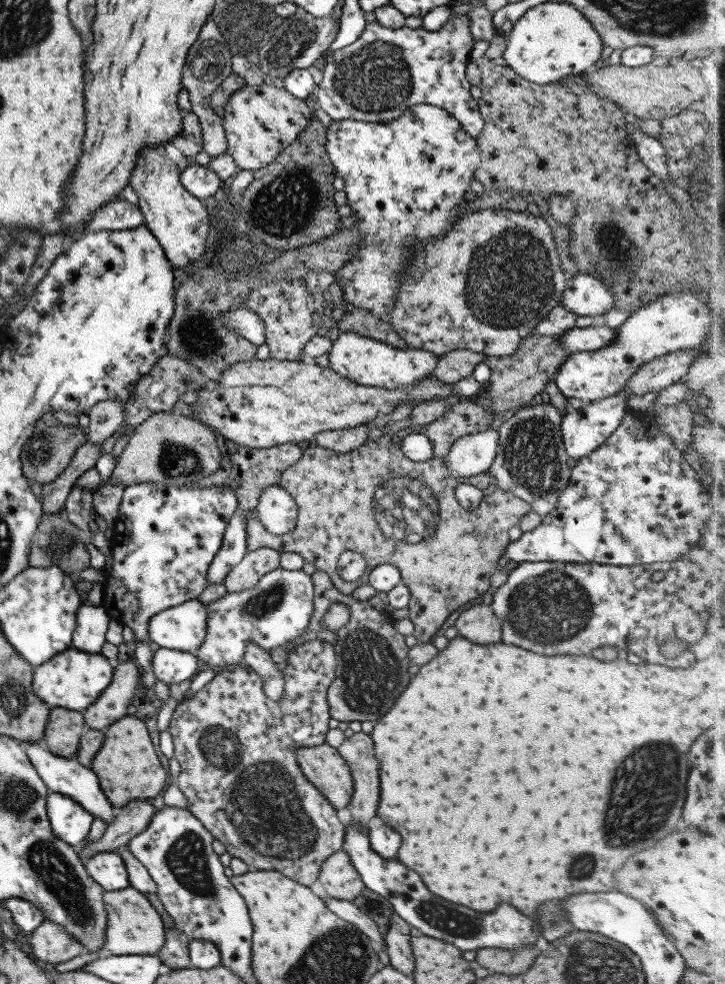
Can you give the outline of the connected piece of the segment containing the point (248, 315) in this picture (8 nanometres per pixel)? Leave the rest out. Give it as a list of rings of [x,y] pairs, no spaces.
[[[236,307],[223,312],[223,324],[238,335],[252,342],[256,347],[266,344],[265,324],[260,316],[249,308]]]

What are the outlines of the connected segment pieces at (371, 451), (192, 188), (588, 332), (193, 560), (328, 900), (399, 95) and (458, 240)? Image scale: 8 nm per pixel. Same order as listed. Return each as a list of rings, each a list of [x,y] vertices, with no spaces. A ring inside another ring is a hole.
[[[457,399],[445,414],[434,422],[426,425],[410,424],[409,427],[402,429],[394,434],[384,433],[378,440],[366,441],[357,449],[347,453],[325,449],[312,444],[303,446],[303,455],[297,459],[290,468],[287,468],[281,474],[280,486],[290,493],[290,496],[297,504],[297,523],[294,530],[283,535],[275,535],[264,528],[262,522],[257,517],[257,511],[248,512],[245,518],[246,544],[249,551],[256,550],[258,547],[268,547],[282,552],[296,552],[300,554],[306,562],[314,564],[316,570],[324,571],[330,576],[334,586],[342,593],[350,595],[358,586],[364,586],[369,581],[370,571],[379,564],[393,564],[400,571],[401,582],[404,583],[411,592],[409,600],[408,618],[413,622],[413,636],[419,643],[430,643],[436,632],[446,618],[460,608],[462,604],[482,597],[488,588],[490,588],[490,578],[497,569],[498,560],[505,549],[505,546],[511,541],[508,537],[508,530],[512,526],[518,525],[520,519],[531,511],[528,501],[517,498],[509,492],[496,487],[492,481],[492,475],[488,472],[477,474],[471,478],[460,478],[452,476],[451,472],[445,466],[445,458],[452,443],[467,434],[486,431],[491,428],[493,416],[489,409],[484,409],[480,404],[472,402],[471,399]],[[419,432],[425,434],[433,444],[434,451],[432,460],[416,462],[410,460],[401,449],[403,438],[408,434]],[[393,475],[409,476],[412,479],[418,479],[424,485],[430,486],[433,495],[438,499],[439,504],[439,525],[436,532],[426,540],[421,540],[416,544],[410,544],[403,540],[396,540],[387,537],[378,526],[375,519],[375,492],[378,485],[384,481],[392,479]],[[460,484],[470,484],[483,492],[482,500],[478,510],[468,511],[460,506],[454,496],[454,491]],[[347,550],[363,554],[367,562],[366,575],[358,578],[354,582],[345,582],[338,574],[337,562],[340,555]]]
[[[188,158],[188,161],[188,167],[180,172],[182,186],[198,199],[218,195],[221,190],[221,178],[208,165],[200,165],[191,158]]]
[[[606,325],[600,327],[574,327],[558,336],[558,343],[564,349],[576,353],[579,351],[596,352],[602,348],[608,348],[616,340],[617,329]]]
[[[183,482],[181,487],[177,487],[173,483],[171,485],[162,485],[157,483],[134,483],[125,488],[124,494],[119,504],[119,518],[112,526],[113,535],[110,539],[111,551],[112,551],[112,567],[106,570],[106,576],[102,582],[104,589],[104,597],[101,605],[107,610],[108,616],[114,620],[132,628],[134,632],[135,640],[141,640],[141,642],[149,642],[149,622],[150,619],[159,612],[180,606],[190,600],[198,599],[203,593],[203,590],[208,586],[207,584],[207,572],[211,565],[212,559],[216,556],[216,553],[221,549],[223,538],[225,535],[226,527],[229,525],[230,519],[233,514],[239,508],[237,496],[232,487],[198,487],[192,486],[189,482]]]
[[[330,895],[324,896],[323,901],[334,914],[349,922],[349,924],[353,924],[368,938],[371,938],[378,951],[384,950],[385,953],[387,952],[384,938],[378,931],[376,922],[372,921],[368,915],[362,913],[352,901],[332,898]]]
[[[452,13],[444,26],[436,32],[424,27],[412,29],[406,25],[396,29],[382,26],[377,21],[367,23],[356,42],[336,49],[325,60],[323,79],[315,91],[317,105],[332,118],[332,121],[357,120],[385,123],[398,118],[407,108],[414,105],[432,105],[447,110],[462,128],[476,140],[484,128],[485,120],[479,103],[470,95],[469,80],[466,78],[467,64],[471,61],[470,51],[475,43],[467,14]]]
[[[480,210],[474,214],[468,214],[466,218],[459,219],[452,226],[452,231],[448,231],[442,239],[430,241],[426,245],[418,245],[410,249],[411,258],[406,261],[404,271],[402,271],[402,281],[400,281],[401,292],[399,298],[394,303],[393,309],[389,312],[387,322],[397,332],[398,337],[406,342],[408,347],[434,352],[434,355],[444,356],[446,352],[465,349],[472,352],[484,352],[487,356],[512,355],[526,340],[534,336],[536,325],[547,316],[555,306],[561,304],[563,290],[567,286],[568,279],[564,274],[560,255],[557,253],[557,246],[553,239],[552,228],[544,218],[535,217],[524,212],[512,212],[506,210]]]

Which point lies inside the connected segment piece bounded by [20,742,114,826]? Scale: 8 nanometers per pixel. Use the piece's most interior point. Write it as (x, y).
(67, 776)

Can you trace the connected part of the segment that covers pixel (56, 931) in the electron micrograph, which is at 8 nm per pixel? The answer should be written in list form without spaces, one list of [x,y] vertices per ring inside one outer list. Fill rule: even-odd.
[[[46,918],[29,934],[28,942],[30,951],[38,960],[53,965],[70,962],[75,956],[89,952],[88,948],[67,933],[63,926]]]

